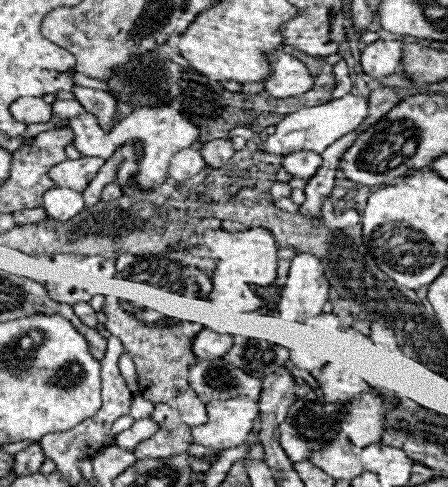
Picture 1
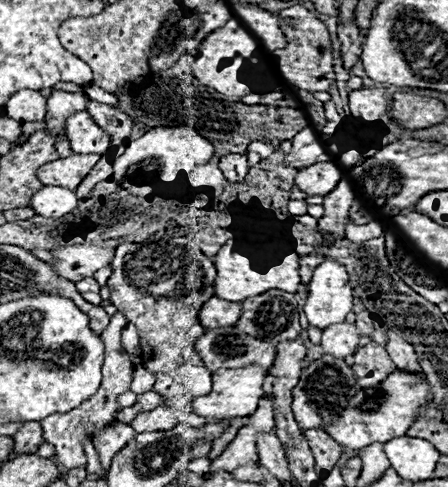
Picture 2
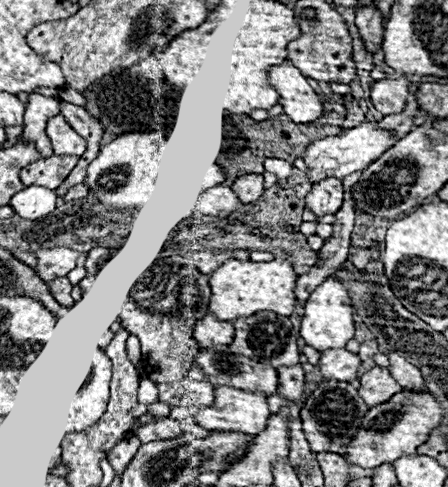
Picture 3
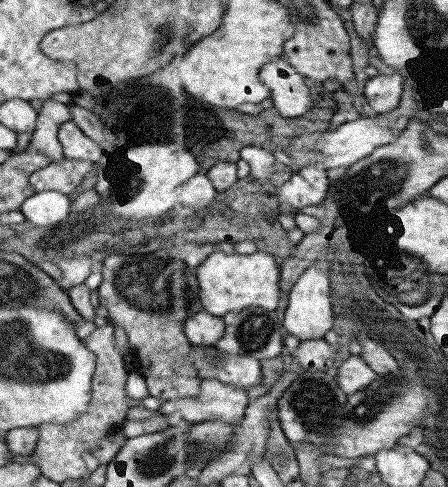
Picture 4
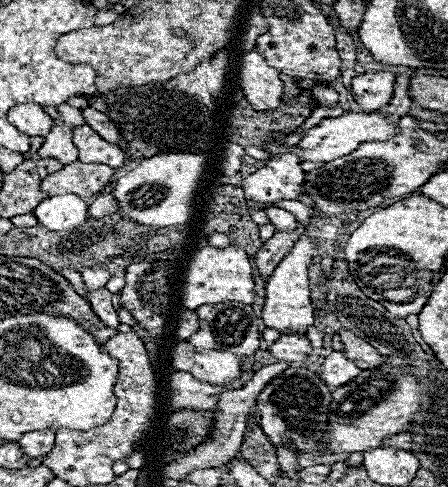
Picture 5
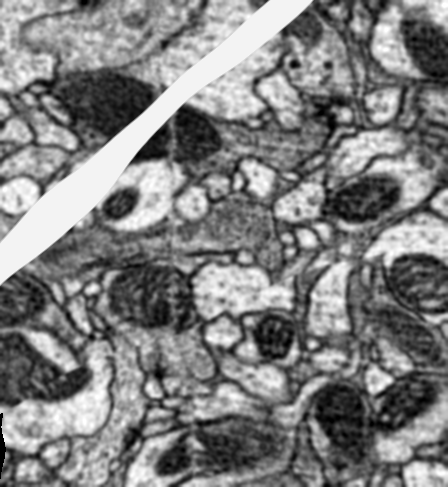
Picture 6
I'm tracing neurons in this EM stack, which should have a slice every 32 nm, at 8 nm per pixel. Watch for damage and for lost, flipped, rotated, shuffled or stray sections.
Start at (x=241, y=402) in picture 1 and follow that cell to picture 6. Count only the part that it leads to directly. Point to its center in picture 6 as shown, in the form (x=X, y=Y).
(x=228, y=400)

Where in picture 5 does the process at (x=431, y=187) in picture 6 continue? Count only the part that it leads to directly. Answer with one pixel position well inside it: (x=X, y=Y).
(x=383, y=170)

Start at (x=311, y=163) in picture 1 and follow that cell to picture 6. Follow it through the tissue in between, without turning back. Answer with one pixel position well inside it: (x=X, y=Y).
(x=301, y=207)

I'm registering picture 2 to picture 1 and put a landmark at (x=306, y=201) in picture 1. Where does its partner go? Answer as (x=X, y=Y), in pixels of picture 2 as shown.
(x=324, y=215)

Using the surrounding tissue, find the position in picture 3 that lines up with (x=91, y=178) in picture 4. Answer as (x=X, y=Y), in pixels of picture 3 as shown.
(x=78, y=172)

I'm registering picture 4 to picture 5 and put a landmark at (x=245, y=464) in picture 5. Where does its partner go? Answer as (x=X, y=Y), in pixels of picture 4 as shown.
(x=269, y=470)

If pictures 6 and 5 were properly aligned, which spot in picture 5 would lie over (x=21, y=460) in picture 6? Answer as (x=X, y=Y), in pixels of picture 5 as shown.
(x=0, y=446)

